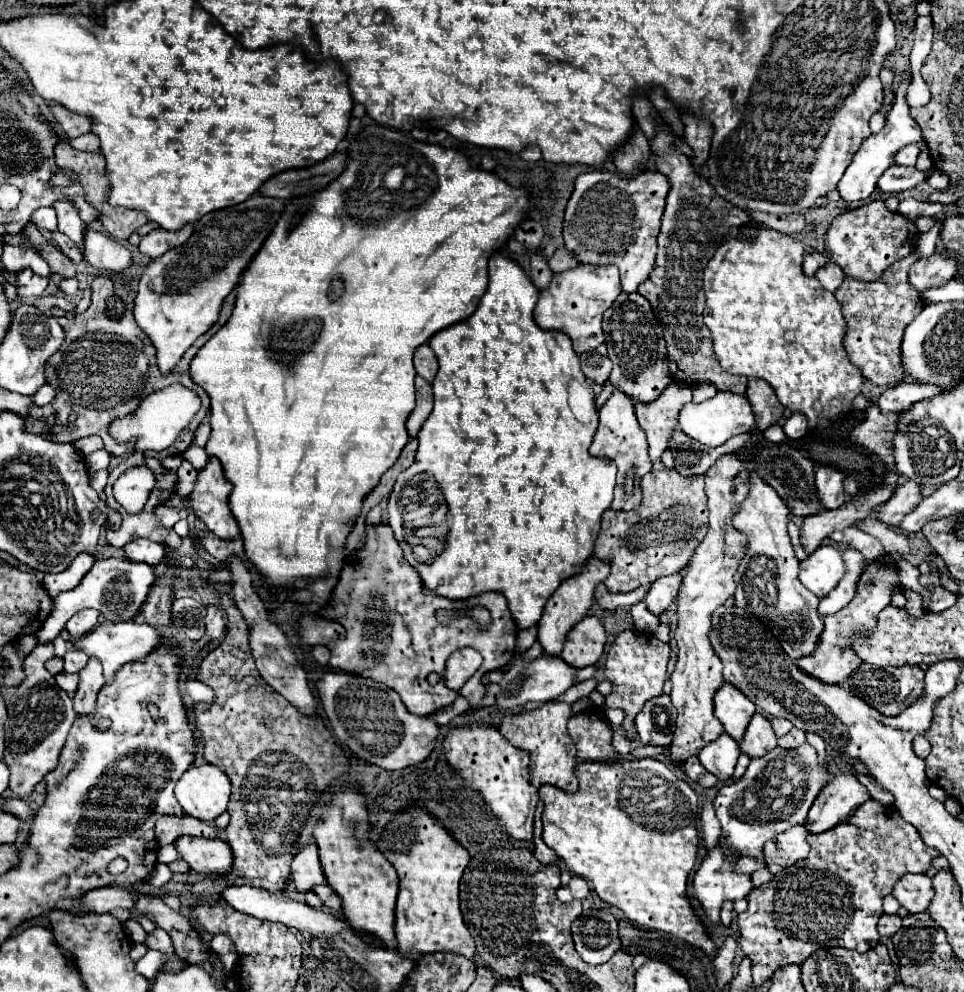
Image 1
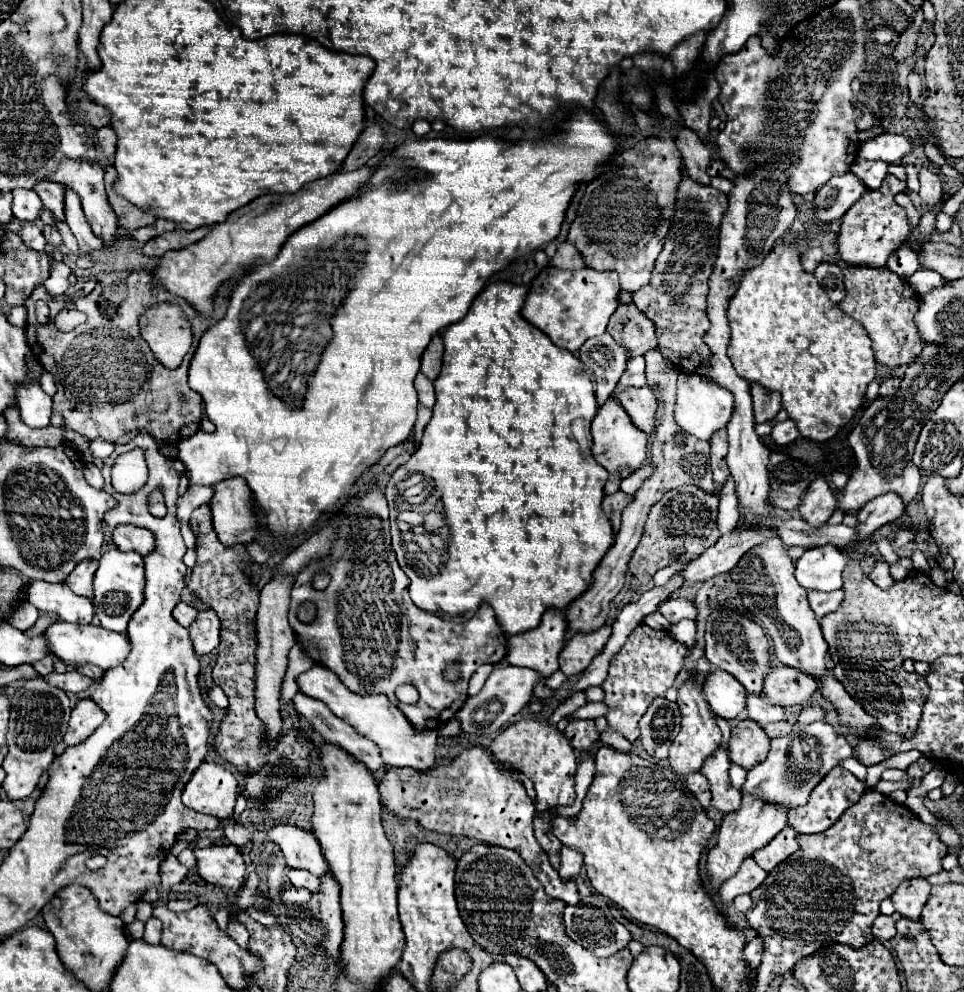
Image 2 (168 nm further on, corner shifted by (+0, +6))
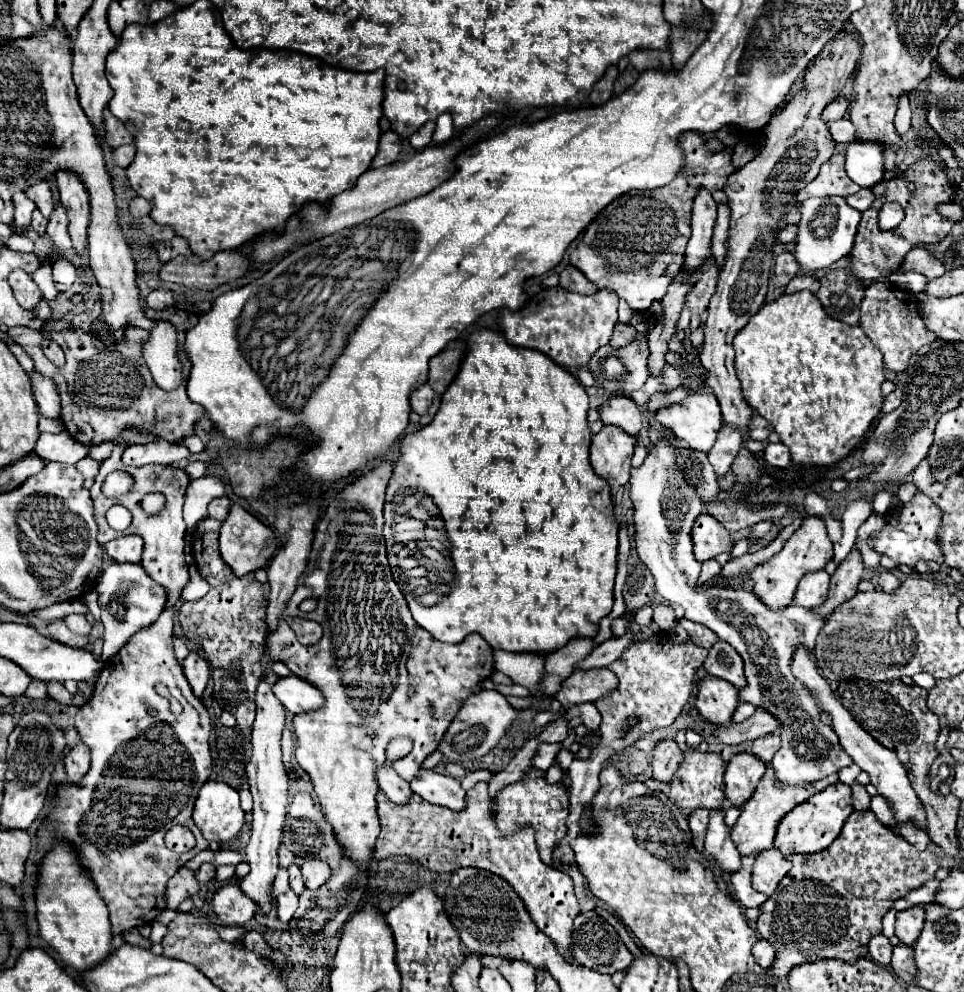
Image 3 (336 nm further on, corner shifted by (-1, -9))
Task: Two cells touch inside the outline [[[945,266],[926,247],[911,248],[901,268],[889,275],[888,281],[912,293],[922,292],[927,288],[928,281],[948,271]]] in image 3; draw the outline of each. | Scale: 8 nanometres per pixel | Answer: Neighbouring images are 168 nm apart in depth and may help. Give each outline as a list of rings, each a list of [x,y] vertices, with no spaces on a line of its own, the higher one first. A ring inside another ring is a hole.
[[[926,247],[911,248],[901,264],[901,269],[909,272],[916,272],[927,277],[928,281],[939,278],[946,273],[947,267],[943,261],[934,257]]]
[[[901,268],[889,275],[888,281],[912,293],[924,291],[928,284],[927,277],[916,272],[905,271]]]

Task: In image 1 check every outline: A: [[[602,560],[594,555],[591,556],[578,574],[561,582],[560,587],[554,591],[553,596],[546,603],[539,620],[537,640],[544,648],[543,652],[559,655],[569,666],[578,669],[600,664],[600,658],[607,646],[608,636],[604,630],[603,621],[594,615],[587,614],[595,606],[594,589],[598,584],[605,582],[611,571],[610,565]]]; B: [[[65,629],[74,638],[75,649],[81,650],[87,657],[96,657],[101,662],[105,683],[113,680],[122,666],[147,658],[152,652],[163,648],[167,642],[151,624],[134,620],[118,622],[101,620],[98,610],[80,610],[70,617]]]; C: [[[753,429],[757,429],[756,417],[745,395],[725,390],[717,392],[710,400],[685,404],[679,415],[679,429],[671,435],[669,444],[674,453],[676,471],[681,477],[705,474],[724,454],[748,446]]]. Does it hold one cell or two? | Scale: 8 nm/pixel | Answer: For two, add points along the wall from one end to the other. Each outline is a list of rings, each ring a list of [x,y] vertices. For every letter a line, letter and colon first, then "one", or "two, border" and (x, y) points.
A: two, border (587, 615), (565, 634), (559, 655)
B: two, border (100, 619), (89, 632), (74, 638)
C: two, border (679, 429), (694, 440), (710, 447), (715, 447), (739, 433), (749, 433)

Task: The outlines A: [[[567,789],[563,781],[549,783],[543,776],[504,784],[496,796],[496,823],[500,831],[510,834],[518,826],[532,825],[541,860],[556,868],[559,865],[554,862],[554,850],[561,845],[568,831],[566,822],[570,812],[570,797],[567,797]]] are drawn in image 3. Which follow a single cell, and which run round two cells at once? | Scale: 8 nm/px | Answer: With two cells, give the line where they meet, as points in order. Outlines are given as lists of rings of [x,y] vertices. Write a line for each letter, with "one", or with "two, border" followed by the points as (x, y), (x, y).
A: one

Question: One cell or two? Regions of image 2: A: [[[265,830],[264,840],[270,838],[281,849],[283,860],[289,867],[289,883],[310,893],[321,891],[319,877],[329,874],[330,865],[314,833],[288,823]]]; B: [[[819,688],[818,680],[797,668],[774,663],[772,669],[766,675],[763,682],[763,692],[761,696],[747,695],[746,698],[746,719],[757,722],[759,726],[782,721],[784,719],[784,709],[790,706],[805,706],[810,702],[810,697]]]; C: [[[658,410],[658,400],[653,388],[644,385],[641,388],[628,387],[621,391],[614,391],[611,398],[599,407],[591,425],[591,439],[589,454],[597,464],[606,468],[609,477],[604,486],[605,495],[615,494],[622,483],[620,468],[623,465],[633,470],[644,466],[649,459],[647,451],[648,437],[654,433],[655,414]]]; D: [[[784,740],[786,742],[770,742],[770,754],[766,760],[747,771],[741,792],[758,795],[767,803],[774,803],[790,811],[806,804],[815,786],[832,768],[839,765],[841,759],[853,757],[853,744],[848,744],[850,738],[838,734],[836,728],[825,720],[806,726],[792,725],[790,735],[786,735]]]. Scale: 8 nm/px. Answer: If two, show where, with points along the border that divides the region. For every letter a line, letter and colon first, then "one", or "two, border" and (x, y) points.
A: two, border (289, 868), (305, 869), (318, 877)
B: two, border (760, 696), (769, 703), (780, 706), (783, 709)
C: two, border (611, 397), (629, 417), (633, 425), (640, 429), (647, 437)
D: one

